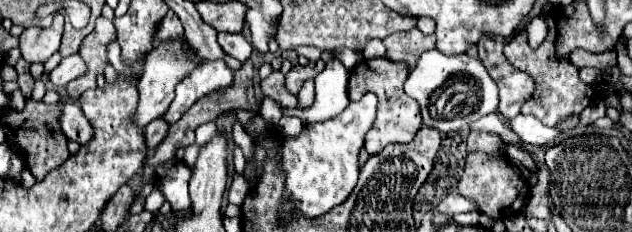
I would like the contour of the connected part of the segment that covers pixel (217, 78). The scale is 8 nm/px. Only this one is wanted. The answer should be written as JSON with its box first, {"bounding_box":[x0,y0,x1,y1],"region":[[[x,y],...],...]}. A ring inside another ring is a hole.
{"bounding_box":[165,60,233,122],"region":[[[205,60],[203,66],[199,66],[193,74],[189,74],[189,78],[185,78],[185,82],[177,84],[177,96],[165,112],[167,122],[177,122],[197,98],[209,94],[209,90],[221,88],[221,84],[229,86],[229,82],[233,82],[233,72],[225,64],[225,60]]]}

